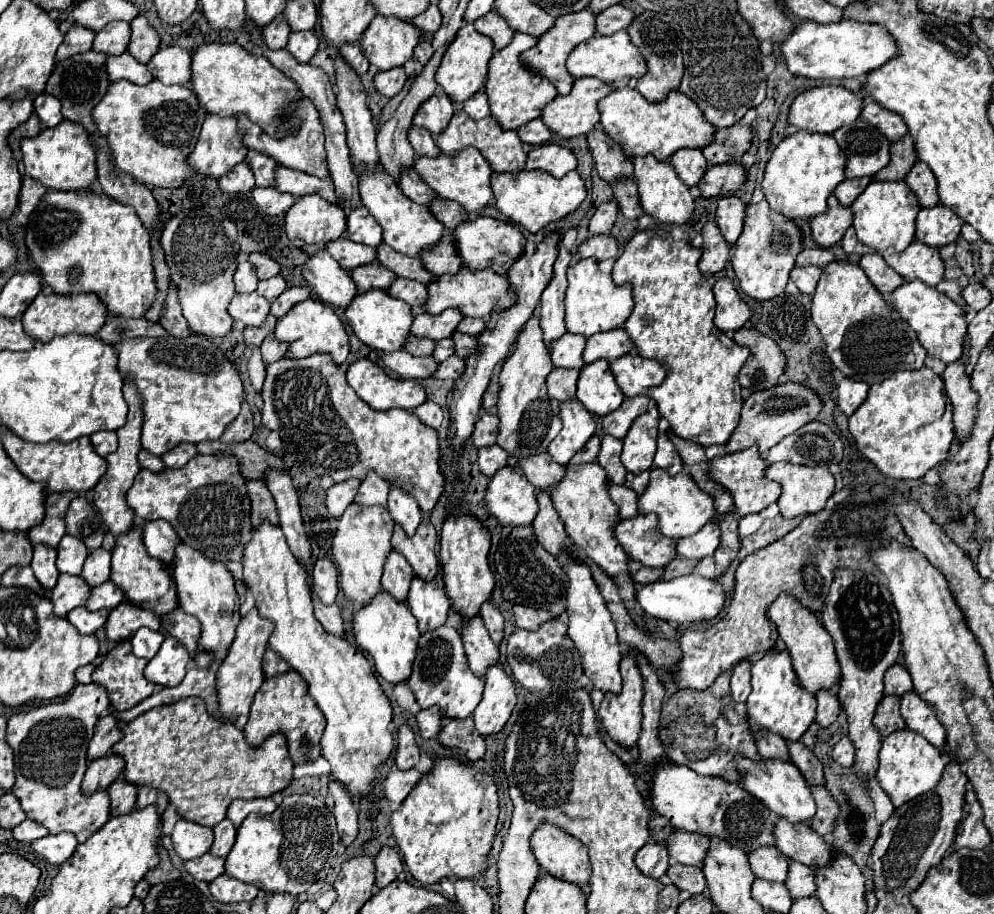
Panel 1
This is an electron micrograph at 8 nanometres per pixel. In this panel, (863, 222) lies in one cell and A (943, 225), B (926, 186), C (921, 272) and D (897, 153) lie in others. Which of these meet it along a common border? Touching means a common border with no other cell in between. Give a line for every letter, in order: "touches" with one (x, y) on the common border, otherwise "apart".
A: touches (915, 223)
B: touches (913, 192)
C: touches (897, 250)
D: touches (887, 180)

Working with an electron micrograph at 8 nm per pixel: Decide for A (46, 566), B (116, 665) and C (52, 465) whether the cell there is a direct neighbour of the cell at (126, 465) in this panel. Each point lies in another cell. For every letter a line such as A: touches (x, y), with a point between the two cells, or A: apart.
A: apart
B: apart
C: touches (102, 475)

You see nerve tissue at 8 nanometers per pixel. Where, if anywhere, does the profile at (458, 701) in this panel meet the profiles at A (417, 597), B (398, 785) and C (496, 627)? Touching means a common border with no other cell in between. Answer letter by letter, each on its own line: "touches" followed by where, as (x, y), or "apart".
A: touches (434, 629)
B: apart
C: apart

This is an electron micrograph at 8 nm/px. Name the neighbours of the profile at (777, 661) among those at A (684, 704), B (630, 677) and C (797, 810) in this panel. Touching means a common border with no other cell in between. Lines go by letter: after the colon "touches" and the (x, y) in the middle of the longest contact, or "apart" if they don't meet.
A: touches (739, 702)
B: apart
C: apart

